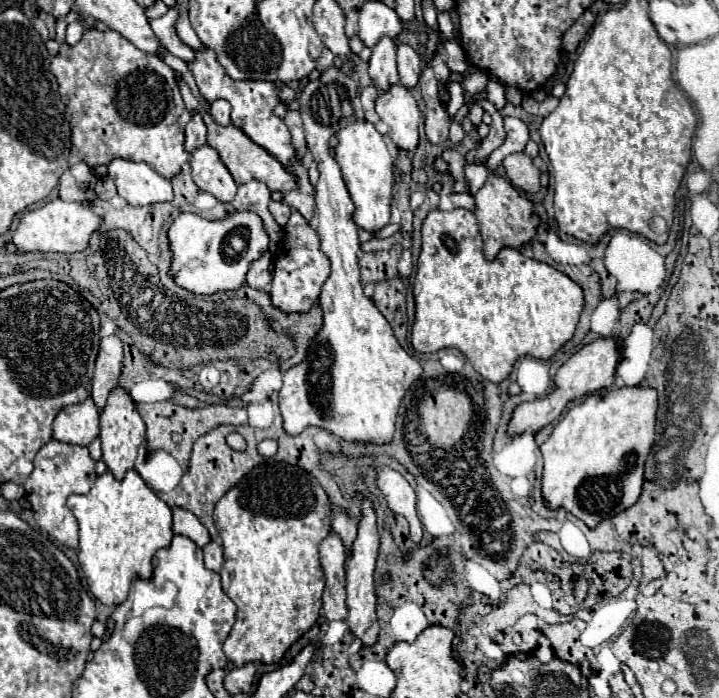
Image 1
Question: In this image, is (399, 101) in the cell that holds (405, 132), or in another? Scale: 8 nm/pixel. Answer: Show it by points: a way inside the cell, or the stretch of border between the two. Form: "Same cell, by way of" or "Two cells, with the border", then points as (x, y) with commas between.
Same cell, by way of (400, 117)

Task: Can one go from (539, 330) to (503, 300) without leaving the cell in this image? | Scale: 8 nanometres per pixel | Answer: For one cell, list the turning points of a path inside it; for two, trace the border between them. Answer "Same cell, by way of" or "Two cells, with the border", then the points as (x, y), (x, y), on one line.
Same cell, by way of (533, 330)

